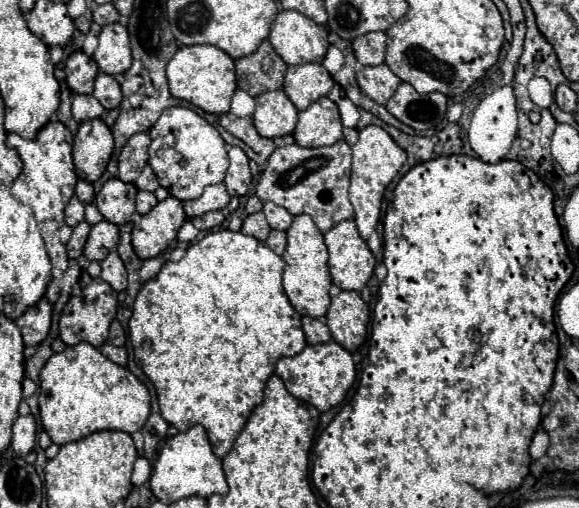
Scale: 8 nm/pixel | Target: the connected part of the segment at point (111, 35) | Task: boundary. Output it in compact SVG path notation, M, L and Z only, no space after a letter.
M121 22L105 24L97 38L99 38L99 48L93 54L93 58L103 72L121 74L133 64L129 32Z

